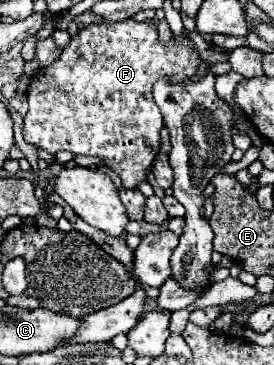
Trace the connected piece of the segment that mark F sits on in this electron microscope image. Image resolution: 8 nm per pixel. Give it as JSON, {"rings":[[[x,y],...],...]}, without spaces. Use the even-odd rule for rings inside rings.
{"rings":[[[128,18],[120,24],[86,26],[70,40],[58,60],[32,76],[26,92],[30,110],[24,116],[24,140],[50,154],[68,150],[76,156],[98,156],[122,178],[124,188],[136,188],[138,182],[146,180],[146,172],[152,168],[160,150],[162,116],[152,98],[154,82],[166,78],[176,84],[180,80],[176,74],[184,74],[184,80],[188,80],[196,74],[200,62],[200,54],[188,36],[174,36],[172,42],[160,44],[158,28],[152,20],[136,22],[134,18]]]}

